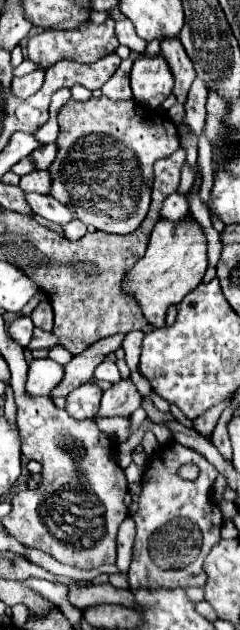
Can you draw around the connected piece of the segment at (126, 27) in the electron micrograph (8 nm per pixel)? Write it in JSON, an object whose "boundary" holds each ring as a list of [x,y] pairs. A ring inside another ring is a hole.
{"boundary":[[[123,18],[123,20],[117,22],[115,34],[117,34],[119,44],[125,44],[129,50],[133,50],[133,52],[137,52],[137,54],[141,54],[141,52],[145,50],[145,46],[147,46],[147,42],[141,40],[141,38],[135,34],[135,26],[133,26],[133,22],[129,22],[127,18]]]}

